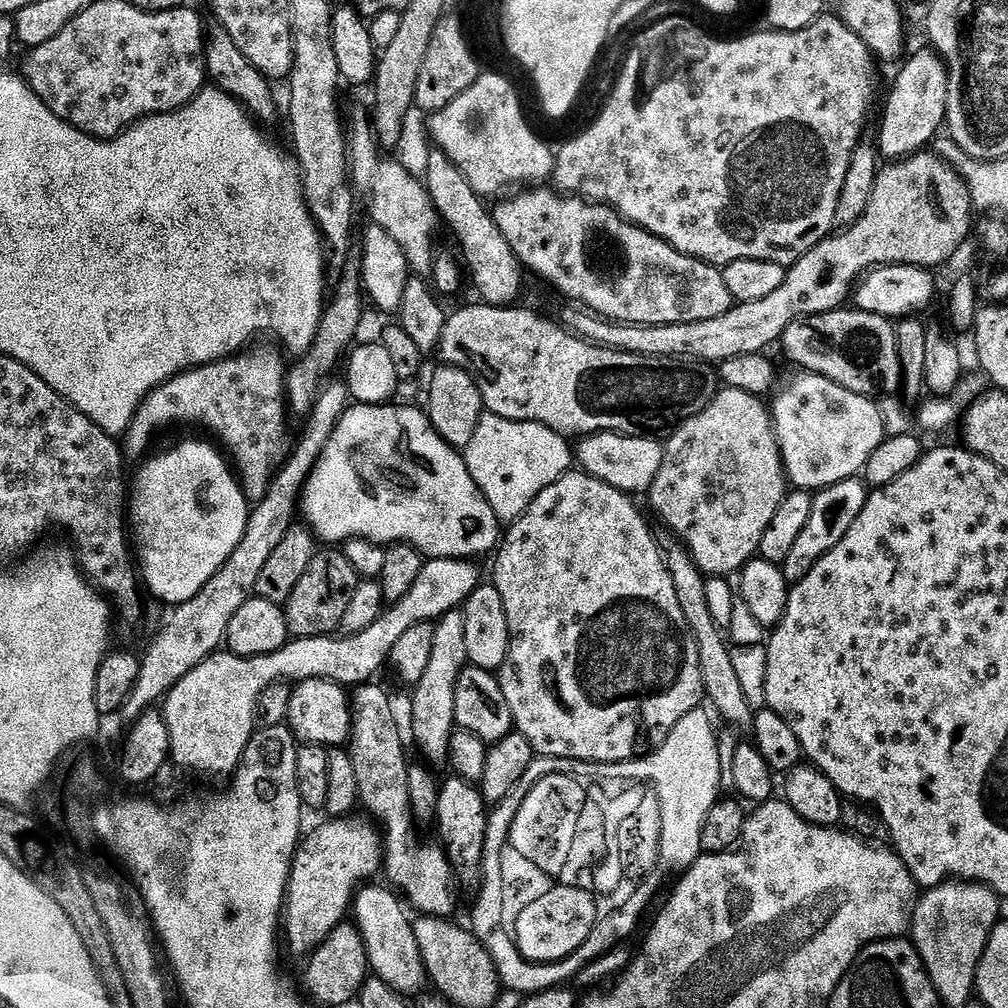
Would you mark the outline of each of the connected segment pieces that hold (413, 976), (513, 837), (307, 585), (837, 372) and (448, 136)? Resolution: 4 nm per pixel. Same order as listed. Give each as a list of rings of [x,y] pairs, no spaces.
[[[372,886],[361,887],[354,897],[354,923],[364,939],[371,971],[385,980],[395,992],[416,992],[426,984],[426,973],[418,942],[414,938],[412,920],[404,913],[405,905],[395,891],[387,887],[368,887]]]
[[[564,775],[538,779],[530,790],[512,820],[508,844],[544,873],[558,876],[573,851],[574,837],[585,806],[584,794],[577,784],[572,783],[571,776]]]
[[[343,550],[317,551],[310,566],[306,566],[306,574],[302,574],[298,586],[294,586],[294,594],[290,594],[288,603],[283,605],[289,633],[296,638],[333,635],[340,628],[342,618],[346,618],[346,610],[361,579]]]
[[[841,306],[834,312],[823,312],[794,321],[783,334],[783,344],[785,354],[797,364],[797,369],[830,378],[830,382],[838,382],[838,386],[846,386],[846,390],[859,396],[880,398],[901,391],[900,346],[896,341],[896,324],[889,317],[861,312],[852,306]]]
[[[480,75],[474,86],[466,90],[466,94],[458,94],[458,98],[454,98],[454,102],[446,106],[446,110],[431,113],[427,120],[428,132],[434,142],[432,144],[448,156],[450,162],[465,176],[466,182],[481,198],[496,195],[499,197],[517,186],[540,186],[547,181],[544,180],[547,176],[549,179],[553,175],[556,166],[553,149],[548,149],[536,137],[535,130],[528,125],[528,120],[524,117],[524,108],[520,105],[520,96],[516,93],[515,86],[504,76]]]

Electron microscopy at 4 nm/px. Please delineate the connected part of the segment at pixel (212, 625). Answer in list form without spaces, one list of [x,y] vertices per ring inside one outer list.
[[[204,586],[194,598],[177,605],[158,636],[151,642],[140,662],[138,680],[123,707],[121,717],[134,722],[148,708],[157,705],[182,677],[198,666],[206,657],[219,651],[227,639],[230,621],[237,613],[224,610],[224,596],[208,596]]]

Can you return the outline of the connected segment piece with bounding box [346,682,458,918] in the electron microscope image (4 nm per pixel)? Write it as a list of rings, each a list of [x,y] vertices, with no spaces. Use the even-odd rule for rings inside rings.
[[[376,682],[359,685],[351,693],[350,699],[352,734],[348,737],[346,747],[350,762],[354,762],[354,774],[358,777],[360,804],[382,829],[383,875],[388,875],[387,883],[409,905],[412,903],[417,908],[417,913],[451,917],[451,912],[456,908],[458,883],[452,875],[452,864],[444,848],[439,843],[427,844],[416,837],[418,824],[412,814],[408,785],[410,757],[404,753],[404,736],[400,733],[400,724],[396,721],[395,710],[392,709],[392,700],[388,697],[387,690],[379,688]]]

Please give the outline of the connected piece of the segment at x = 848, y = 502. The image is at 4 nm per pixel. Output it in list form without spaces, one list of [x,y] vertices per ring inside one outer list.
[[[860,478],[843,480],[829,488],[821,488],[813,495],[810,518],[782,565],[789,585],[806,578],[806,574],[810,574],[810,570],[814,570],[814,566],[818,566],[818,562],[826,558],[826,554],[830,554],[830,550],[834,550],[842,538],[846,538],[846,530],[850,530],[850,526],[854,526],[854,518],[862,514],[862,506],[866,506],[869,495],[868,485]]]

